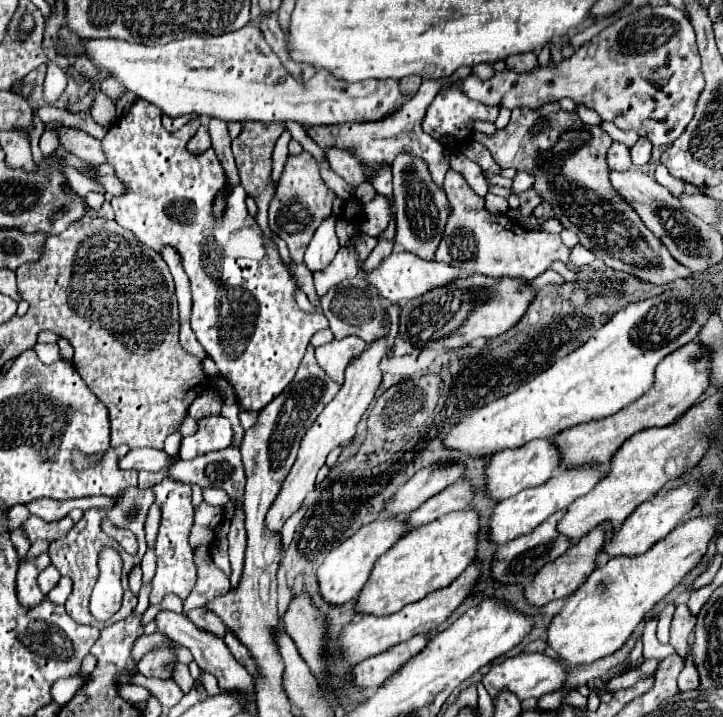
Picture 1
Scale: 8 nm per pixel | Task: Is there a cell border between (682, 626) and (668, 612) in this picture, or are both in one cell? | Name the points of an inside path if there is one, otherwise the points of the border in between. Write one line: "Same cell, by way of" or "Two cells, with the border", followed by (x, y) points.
Two cells, with the border (669, 643), (670, 626), (677, 605)

